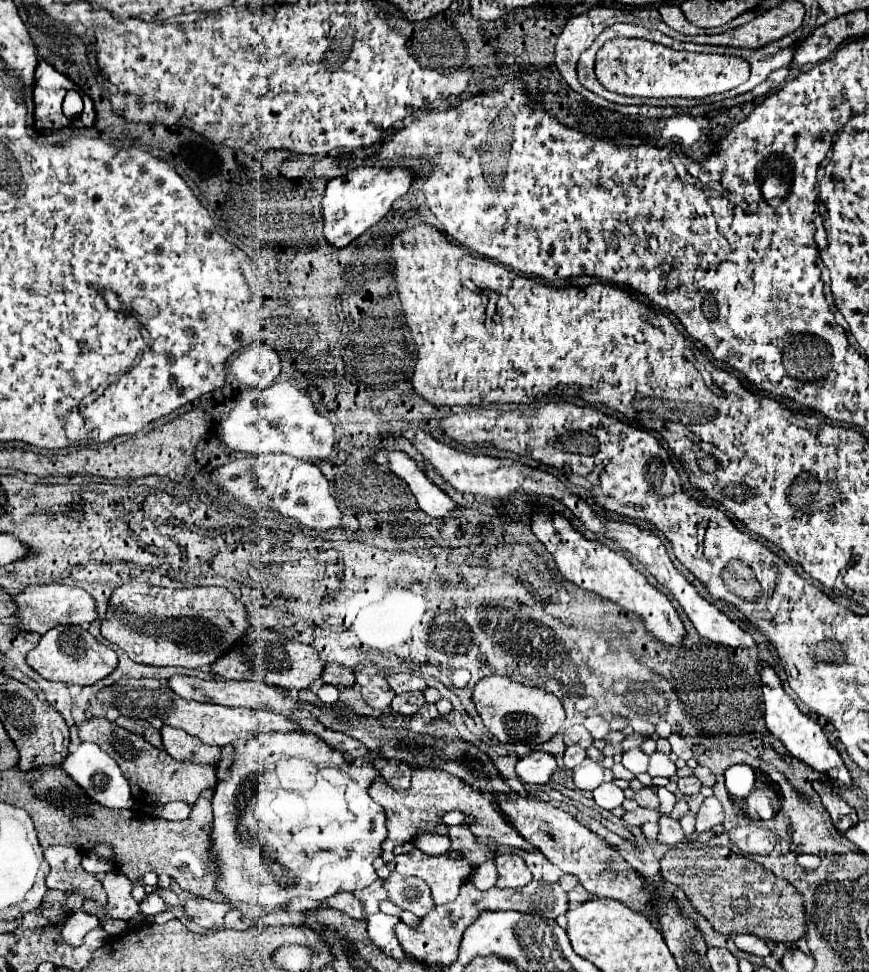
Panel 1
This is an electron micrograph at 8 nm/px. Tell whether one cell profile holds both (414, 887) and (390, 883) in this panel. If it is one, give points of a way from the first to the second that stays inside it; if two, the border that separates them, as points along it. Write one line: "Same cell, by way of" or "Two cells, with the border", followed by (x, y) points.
Same cell, by way of (402, 884)

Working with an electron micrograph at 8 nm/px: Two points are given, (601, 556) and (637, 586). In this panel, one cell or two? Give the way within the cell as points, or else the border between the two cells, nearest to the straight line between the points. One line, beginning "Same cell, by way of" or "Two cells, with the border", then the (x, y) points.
Same cell, by way of (619, 573)

